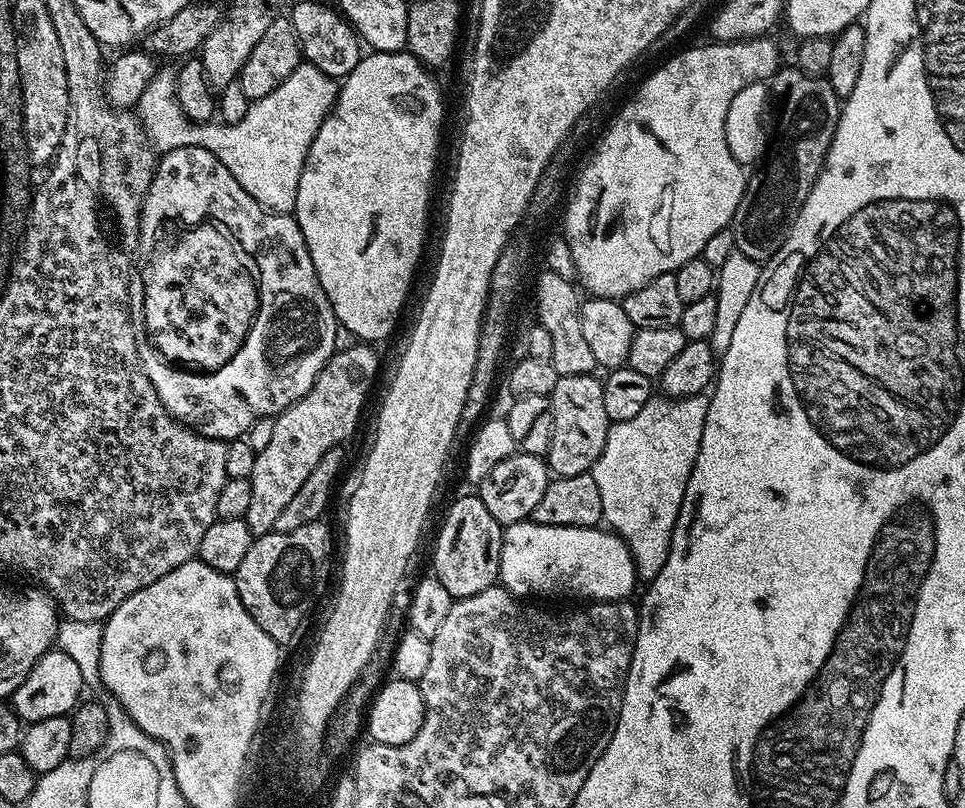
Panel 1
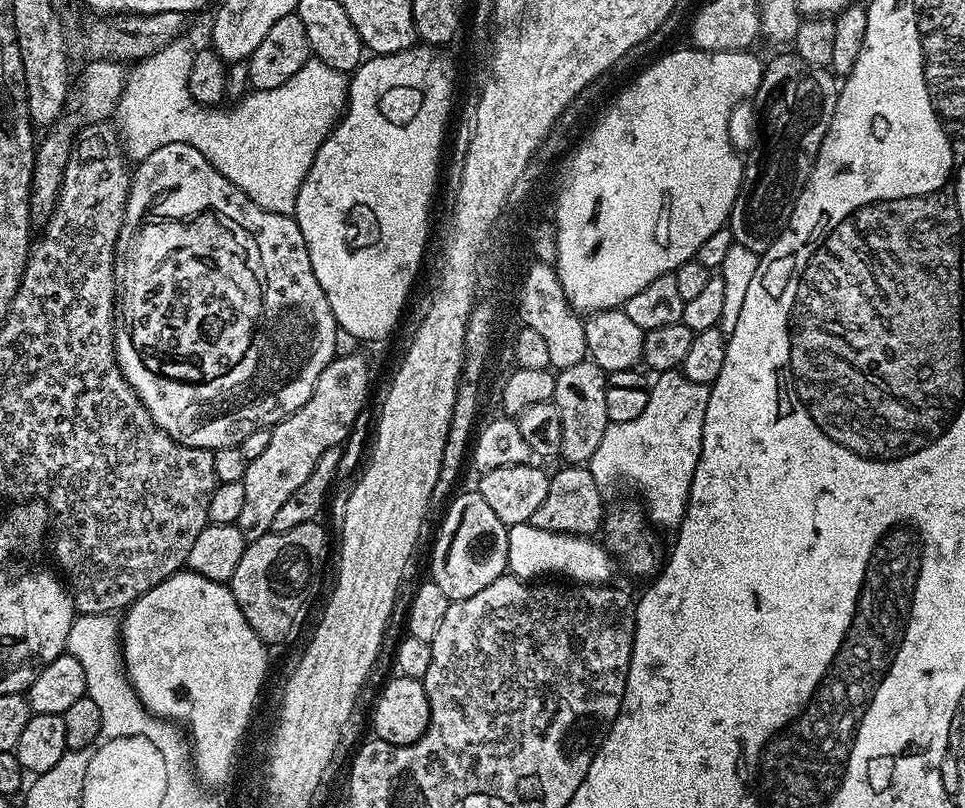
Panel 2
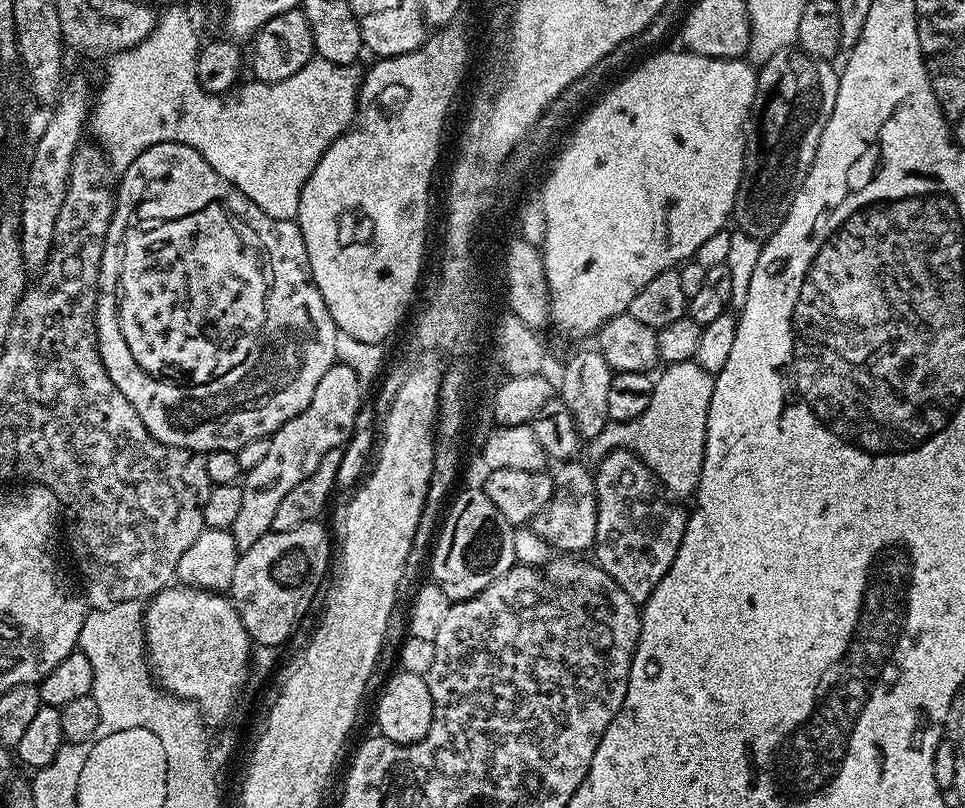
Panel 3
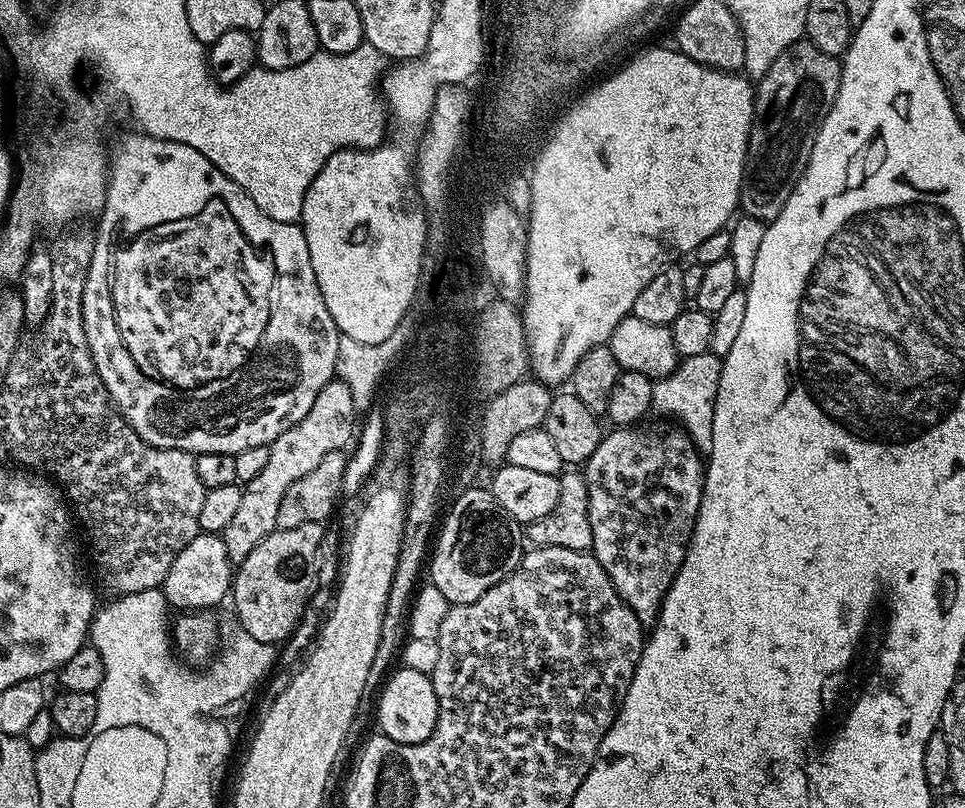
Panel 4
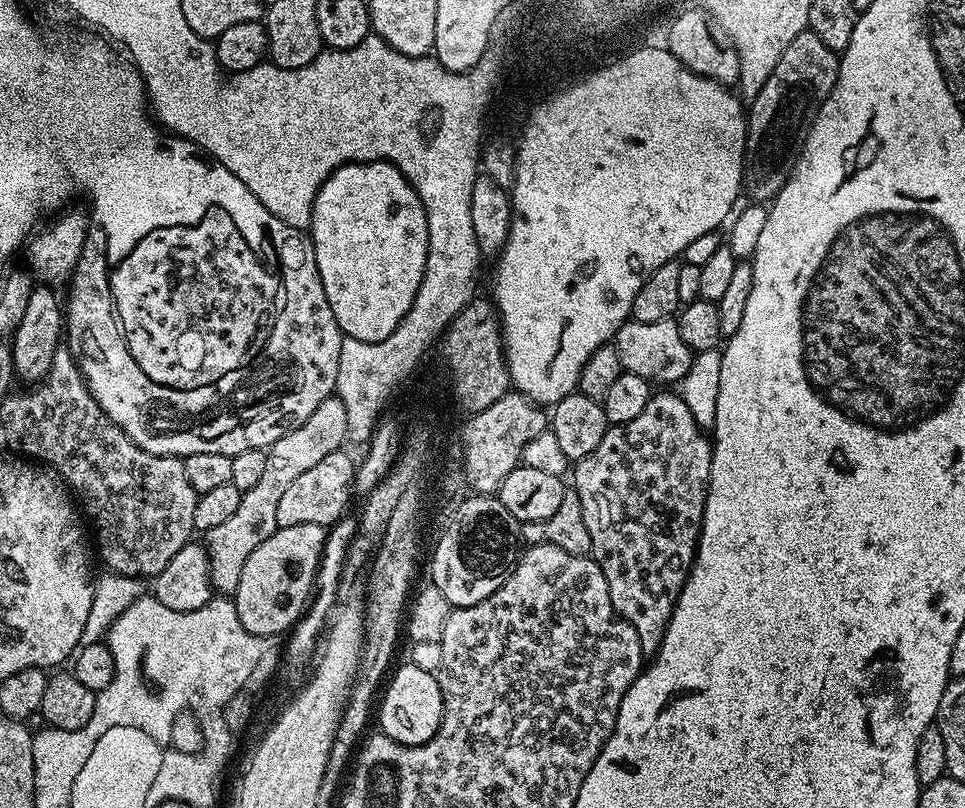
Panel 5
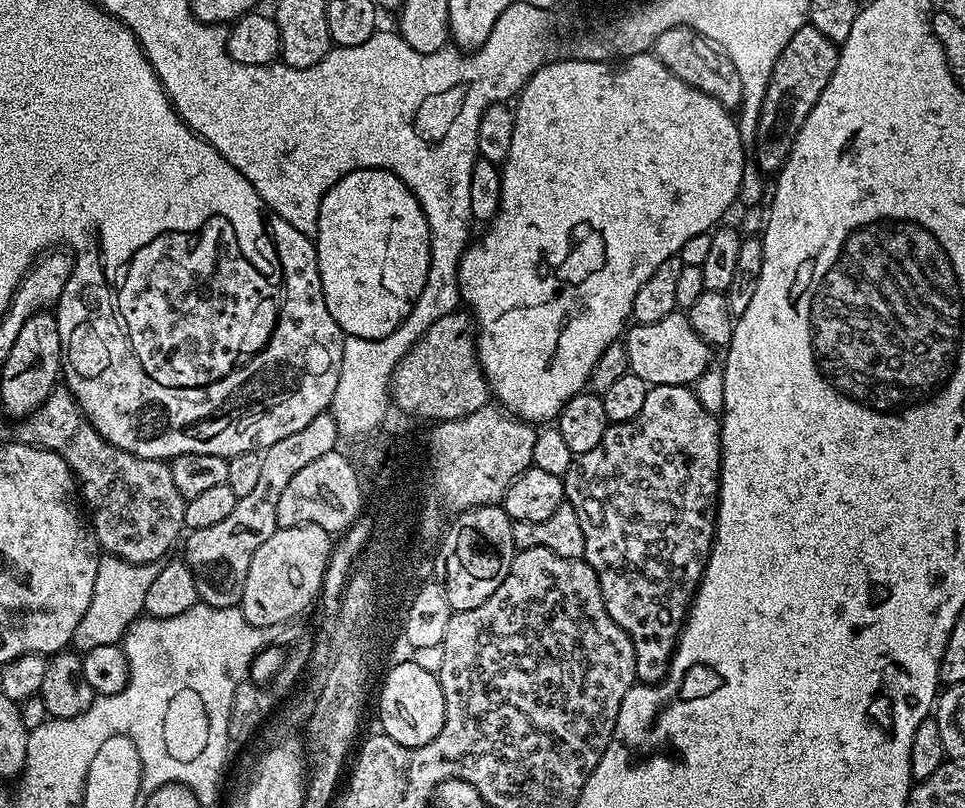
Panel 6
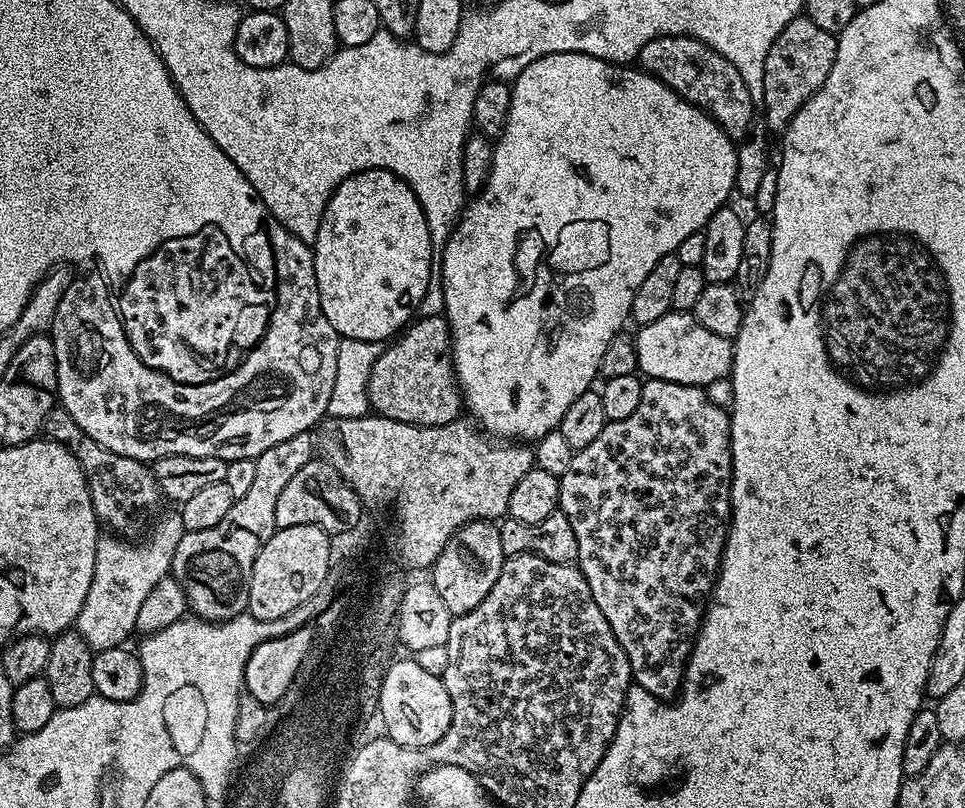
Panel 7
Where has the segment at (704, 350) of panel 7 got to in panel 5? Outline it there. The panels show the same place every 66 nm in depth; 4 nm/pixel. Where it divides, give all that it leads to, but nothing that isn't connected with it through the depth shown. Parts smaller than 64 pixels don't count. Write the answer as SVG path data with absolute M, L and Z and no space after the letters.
M629 318L616 331L614 343L618 350L621 369L630 374L638 374L638 378L646 378L656 386L679 385L680 380L690 370L694 357L692 348L686 346L675 319L638 322Z

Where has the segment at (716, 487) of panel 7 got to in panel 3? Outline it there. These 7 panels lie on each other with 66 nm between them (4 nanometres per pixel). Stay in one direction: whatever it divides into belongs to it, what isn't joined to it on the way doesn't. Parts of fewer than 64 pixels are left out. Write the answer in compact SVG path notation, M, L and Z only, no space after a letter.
M610 451L594 468L594 491L598 506L594 560L603 572L610 574L610 578L614 578L614 582L618 582L618 586L622 586L622 590L626 590L626 594L630 594L630 598L637 602L648 600L654 586L658 586L658 582L662 582L670 570L678 554L682 534L688 525L688 512L680 509L679 503L667 504L658 493L652 492L652 484L654 485L654 475L651 469L634 452Z

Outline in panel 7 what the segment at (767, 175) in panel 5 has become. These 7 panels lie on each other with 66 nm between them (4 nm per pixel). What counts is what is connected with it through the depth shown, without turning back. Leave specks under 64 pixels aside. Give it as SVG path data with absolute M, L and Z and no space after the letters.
M806 14L795 16L790 26L778 34L774 46L770 46L770 54L766 54L766 82L762 101L764 120L770 131L783 133L796 111L823 86L834 66L837 43L833 33L822 30L822 26L815 24Z

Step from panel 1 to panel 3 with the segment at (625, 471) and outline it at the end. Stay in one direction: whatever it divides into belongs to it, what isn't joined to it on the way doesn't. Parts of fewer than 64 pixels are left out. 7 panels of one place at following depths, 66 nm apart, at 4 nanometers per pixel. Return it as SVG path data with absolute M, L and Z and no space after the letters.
M695 359L665 365L661 370L662 374L655 377L654 393L643 414L630 420L609 421L587 448L594 460L604 459L610 451L618 449L636 453L673 495L671 497L683 500L695 493L701 478L706 422L716 380L715 375L703 370Z

